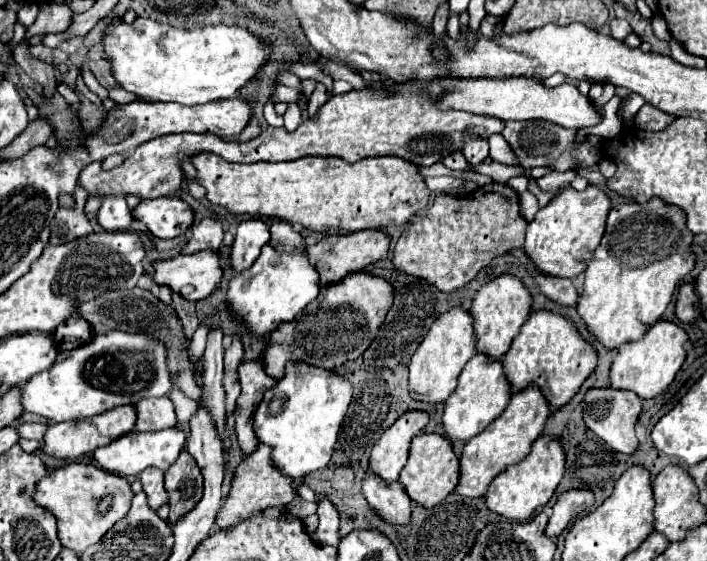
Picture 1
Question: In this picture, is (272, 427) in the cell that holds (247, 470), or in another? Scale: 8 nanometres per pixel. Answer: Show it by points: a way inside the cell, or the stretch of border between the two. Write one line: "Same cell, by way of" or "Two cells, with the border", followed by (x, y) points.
Two cells, with the border (260, 443), (273, 447), (273, 458), (275, 464), (280, 469), (282, 469), (282, 471), (287, 476), (290, 476), (294, 479)

